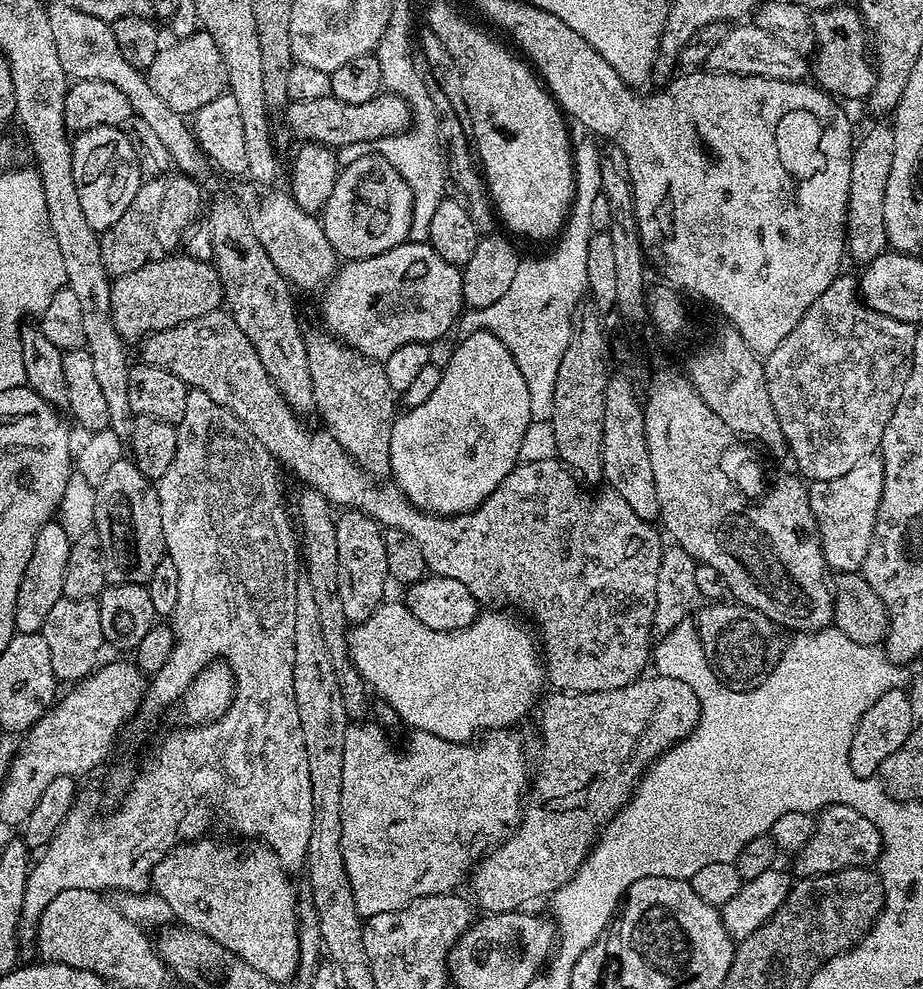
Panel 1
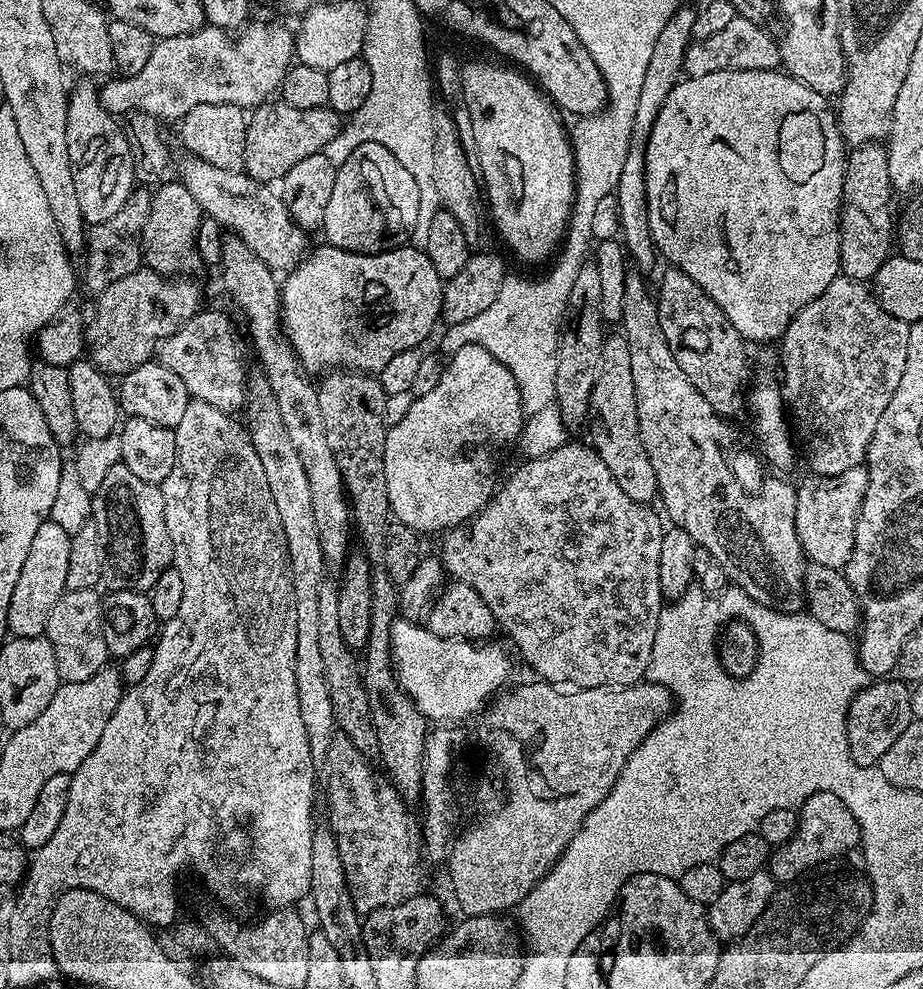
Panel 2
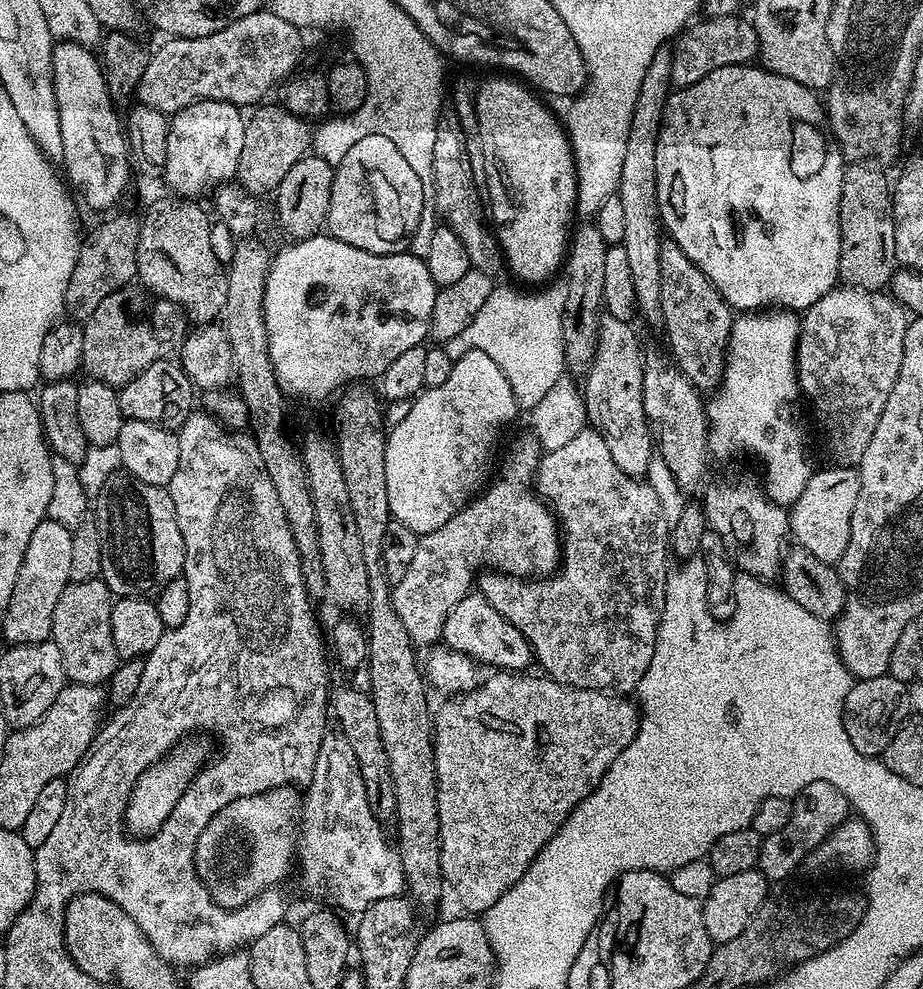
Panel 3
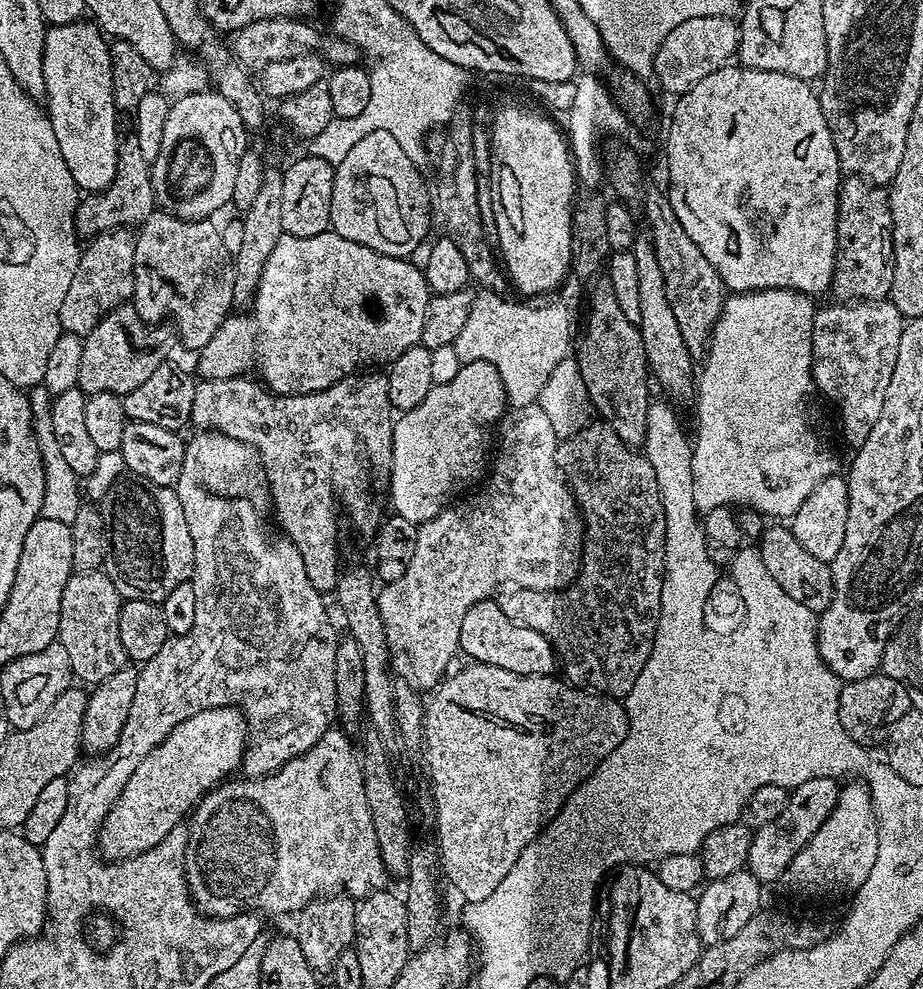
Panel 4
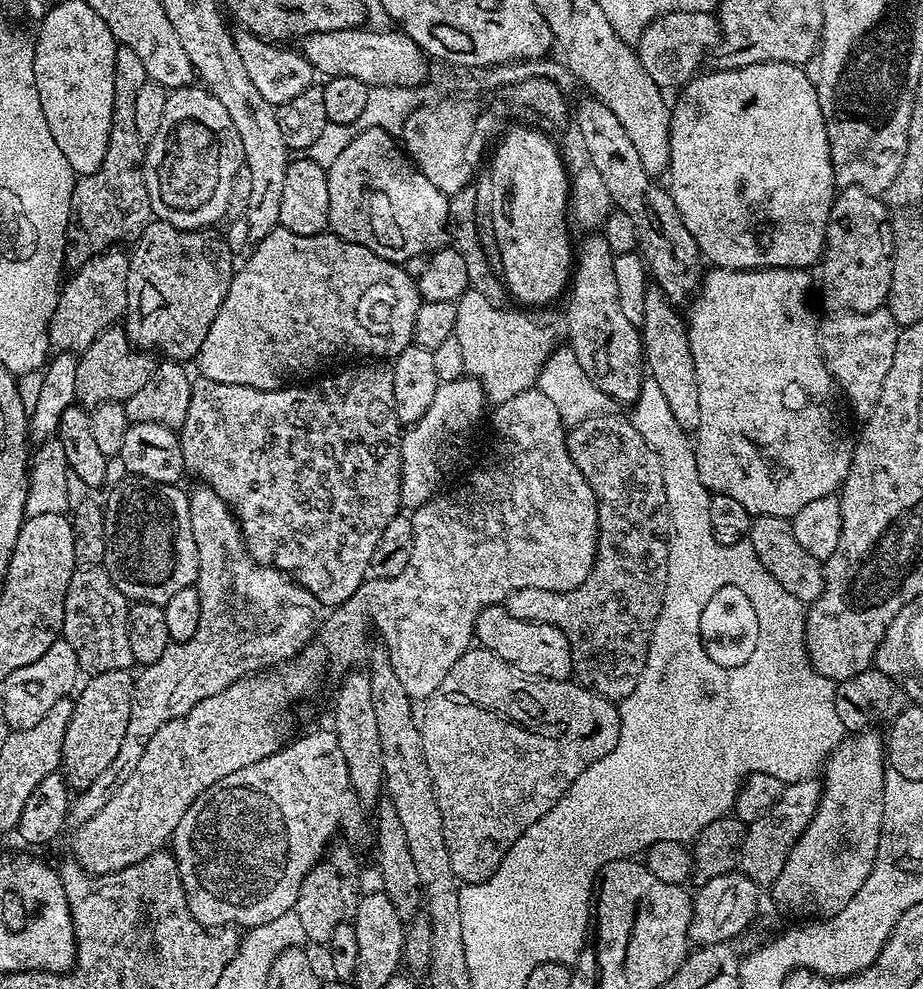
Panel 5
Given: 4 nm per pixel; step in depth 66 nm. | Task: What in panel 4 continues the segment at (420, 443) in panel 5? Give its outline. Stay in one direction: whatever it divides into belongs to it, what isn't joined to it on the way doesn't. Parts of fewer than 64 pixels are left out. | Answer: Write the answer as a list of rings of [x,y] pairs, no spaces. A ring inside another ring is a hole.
[[[485,360],[461,363],[458,374],[454,374],[448,384],[433,384],[430,394],[426,394],[418,406],[403,413],[392,426],[392,472],[386,485],[387,491],[392,491],[391,511],[417,526],[438,515],[453,499],[452,480],[470,479],[472,471],[480,464],[476,456],[482,455],[487,448],[489,451],[488,431],[499,425],[505,411],[502,378],[498,378],[494,366]]]

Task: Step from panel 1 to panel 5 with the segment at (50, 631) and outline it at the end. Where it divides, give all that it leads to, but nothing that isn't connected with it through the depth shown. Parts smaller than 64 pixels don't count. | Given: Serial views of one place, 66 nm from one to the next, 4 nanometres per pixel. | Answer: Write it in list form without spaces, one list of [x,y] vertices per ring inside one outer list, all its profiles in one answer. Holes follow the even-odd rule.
[[[77,567],[70,578],[70,586],[66,586],[62,638],[74,646],[81,673],[94,677],[110,670],[128,670],[133,667],[129,607],[128,597],[122,594],[122,590],[118,590],[118,586],[114,586],[107,567]]]

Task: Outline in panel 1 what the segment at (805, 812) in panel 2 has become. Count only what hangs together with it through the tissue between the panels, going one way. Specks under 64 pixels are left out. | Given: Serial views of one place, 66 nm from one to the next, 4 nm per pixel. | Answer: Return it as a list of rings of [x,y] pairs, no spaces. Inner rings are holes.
[[[829,804],[828,807],[820,809],[815,817],[812,837],[808,839],[806,846],[802,846],[802,850],[795,853],[797,872],[795,875],[800,878],[825,876],[843,868],[867,868],[879,861],[881,847],[880,831],[874,826],[874,822],[870,822],[870,818],[858,814],[858,810],[854,810],[854,806],[849,804]]]

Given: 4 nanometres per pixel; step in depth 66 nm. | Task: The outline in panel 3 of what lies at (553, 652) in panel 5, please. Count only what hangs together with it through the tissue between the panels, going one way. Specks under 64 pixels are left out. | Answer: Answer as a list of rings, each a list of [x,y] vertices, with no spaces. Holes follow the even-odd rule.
[[[470,590],[464,595],[462,602],[458,602],[454,610],[450,610],[444,623],[442,640],[447,647],[475,660],[477,665],[489,664],[489,669],[492,670],[519,673],[527,669],[524,667],[528,663],[531,665],[534,660],[530,642],[522,634],[522,630],[506,622],[506,618],[502,618],[502,614],[498,614],[498,610],[494,610],[494,606],[490,606],[490,602],[486,602],[486,598],[478,590]]]

